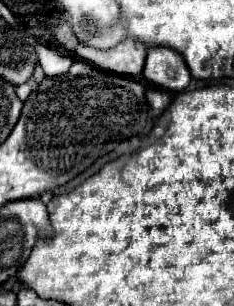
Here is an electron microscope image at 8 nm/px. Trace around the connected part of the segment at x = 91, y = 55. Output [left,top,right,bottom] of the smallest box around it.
[75,42,147,76]

